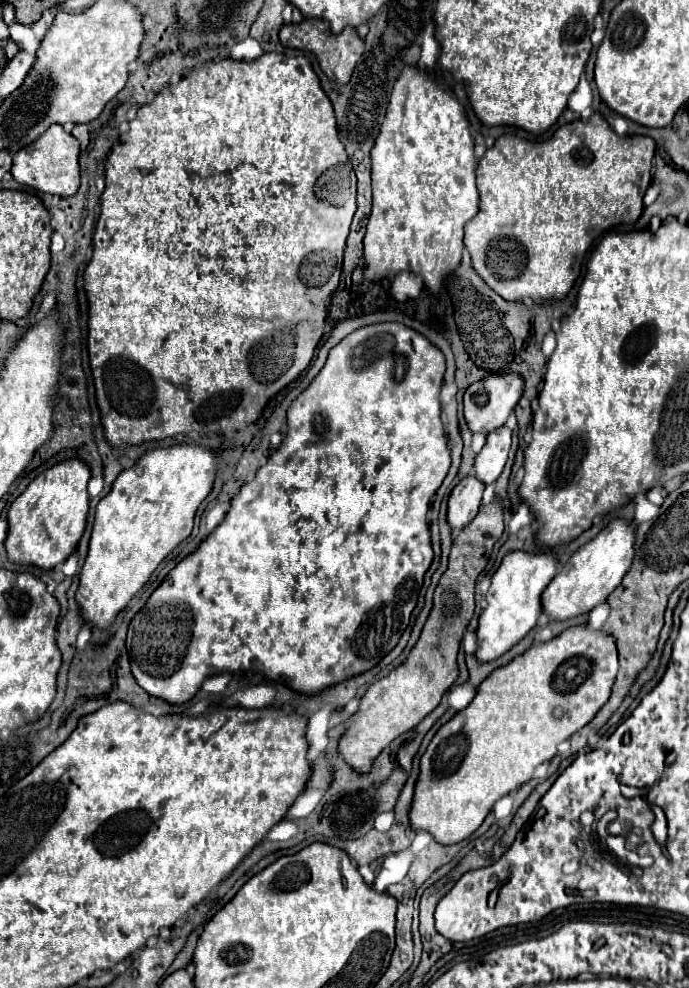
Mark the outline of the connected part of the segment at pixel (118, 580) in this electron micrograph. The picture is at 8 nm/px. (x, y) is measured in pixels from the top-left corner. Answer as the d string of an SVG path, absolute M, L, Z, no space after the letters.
M173 445L167 449L153 449L139 457L137 467L121 471L111 491L99 501L93 521L93 533L89 541L89 555L81 571L81 585L77 589L77 601L81 605L83 619L93 627L109 627L117 613L131 601L131 597L149 581L157 565L191 535L195 511L207 499L213 489L219 457L213 449L203 445Z

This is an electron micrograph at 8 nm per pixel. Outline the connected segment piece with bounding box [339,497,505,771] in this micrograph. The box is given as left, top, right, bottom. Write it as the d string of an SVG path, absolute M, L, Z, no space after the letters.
M493 497L491 503L483 505L477 517L463 527L451 547L449 567L443 573L433 599L433 609L423 627L423 633L417 645L411 649L409 657L395 667L387 677L375 681L365 697L361 699L359 711L355 713L355 723L339 741L341 757L355 771L369 771L373 759L399 735L413 729L425 715L429 715L439 703L445 691L457 681L457 651L463 639L463 633L475 611L475 581L485 569L493 545L503 535L503 503L499 497Z

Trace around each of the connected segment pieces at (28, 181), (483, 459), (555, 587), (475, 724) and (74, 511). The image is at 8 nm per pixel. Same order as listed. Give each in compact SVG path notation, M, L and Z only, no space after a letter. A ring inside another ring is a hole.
M51 125L37 141L33 141L29 147L23 147L15 153L13 157L13 167L11 175L37 191L59 195L59 197L69 197L75 195L79 189L79 141L71 135L65 133L61 125Z
M499 427L487 435L487 443L481 453L475 457L475 477L483 483L493 483L501 475L507 455L511 449L511 435L509 427Z
M613 519L595 539L579 547L571 559L561 567L553 581L543 591L543 611L551 619L565 621L569 617L589 613L597 603L605 601L609 593L623 581L635 557L635 525L627 519Z
M587 625L569 627L551 641L537 643L507 665L495 669L477 687L475 699L435 733L421 757L421 775L409 813L411 827L433 833L435 841L443 845L467 839L483 823L497 799L527 783L535 767L557 755L559 743L583 729L599 713L611 697L617 671L619 657L615 637L605 631L593 631ZM555 709L561 709L561 715L555 715Z
M65 459L29 483L29 487L11 503L9 509L9 533L5 539L5 549L13 563L53 569L75 551L85 531L89 511L89 479L91 469L85 461Z

